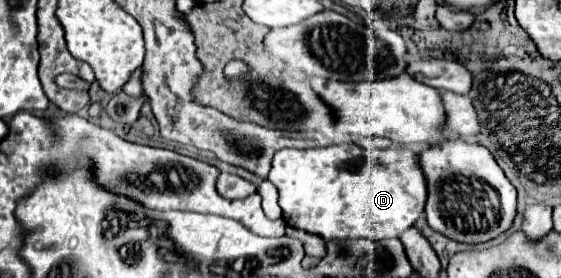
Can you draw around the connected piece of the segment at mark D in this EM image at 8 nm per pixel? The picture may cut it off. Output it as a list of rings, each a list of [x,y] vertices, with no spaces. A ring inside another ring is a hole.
[[[339,144],[327,148],[285,148],[279,150],[273,158],[269,180],[279,190],[279,206],[283,210],[283,220],[299,230],[317,234],[327,240],[343,240],[343,238],[397,238],[397,234],[411,228],[415,220],[423,214],[427,188],[423,172],[417,164],[417,156],[411,150],[373,150],[373,154],[355,146],[355,144]]]

